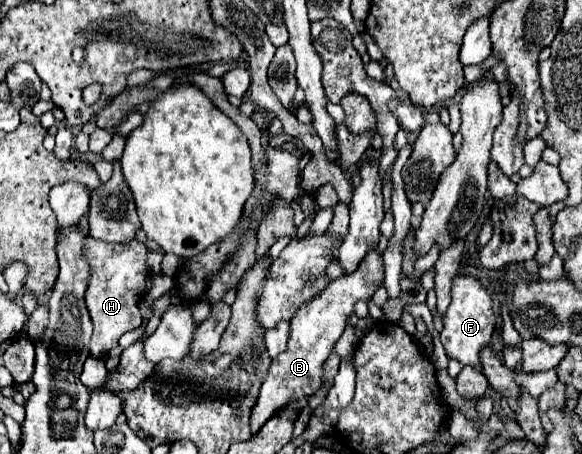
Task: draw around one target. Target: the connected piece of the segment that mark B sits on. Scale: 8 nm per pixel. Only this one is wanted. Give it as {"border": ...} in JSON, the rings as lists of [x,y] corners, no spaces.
{"border":[[[377,249],[369,251],[369,255],[359,263],[357,271],[343,275],[329,283],[329,287],[313,299],[313,303],[305,303],[301,311],[291,319],[291,335],[287,349],[277,355],[269,367],[267,379],[261,385],[257,403],[251,413],[251,431],[257,433],[263,423],[273,417],[279,409],[283,409],[291,401],[299,401],[307,395],[313,395],[321,387],[321,367],[325,359],[329,357],[335,341],[343,335],[343,329],[347,327],[349,317],[355,313],[355,303],[365,299],[369,301],[373,293],[383,285],[385,281],[385,267],[383,267],[383,253]]]}

